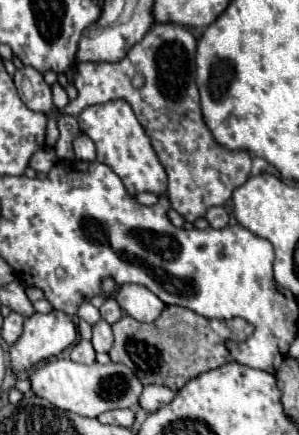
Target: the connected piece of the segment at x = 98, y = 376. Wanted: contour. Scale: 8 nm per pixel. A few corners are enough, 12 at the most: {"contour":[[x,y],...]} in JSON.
{"contour":[[51,359],[31,389],[57,409],[97,417],[135,407],[125,365]]}

